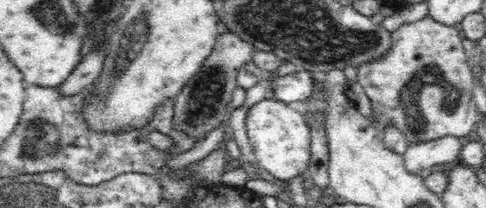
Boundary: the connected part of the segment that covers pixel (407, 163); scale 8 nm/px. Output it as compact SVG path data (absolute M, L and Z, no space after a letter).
M450 136L428 143L408 144L403 153L404 168L410 175L425 175L430 167L447 166L458 159L462 143Z

